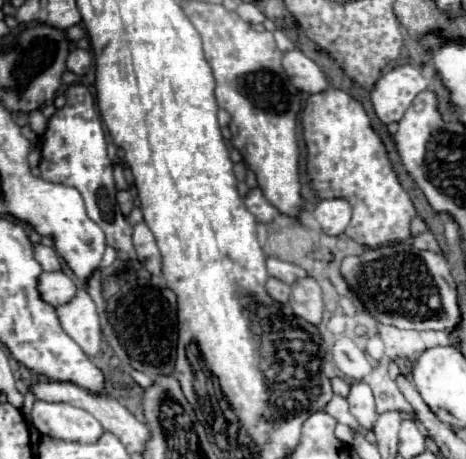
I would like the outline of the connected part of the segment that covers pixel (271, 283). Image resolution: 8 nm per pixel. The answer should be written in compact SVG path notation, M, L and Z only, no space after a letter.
M269 278L267 280L267 292L273 300L281 302L281 304L287 304L289 302L289 296L291 296L291 286L277 280L277 278Z

